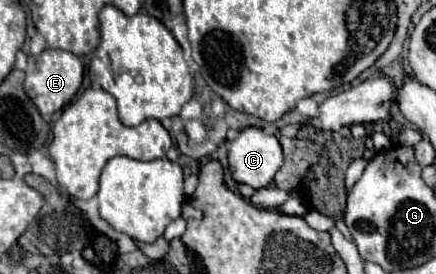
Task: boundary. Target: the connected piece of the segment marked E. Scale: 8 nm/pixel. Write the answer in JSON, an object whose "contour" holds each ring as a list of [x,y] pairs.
{"contour":[[[45,48],[37,56],[29,56],[27,60],[27,88],[25,94],[33,100],[41,116],[49,122],[53,112],[61,111],[66,104],[71,102],[71,98],[77,94],[79,86],[83,82],[83,64],[81,60],[67,52],[67,50],[53,50]]]}

